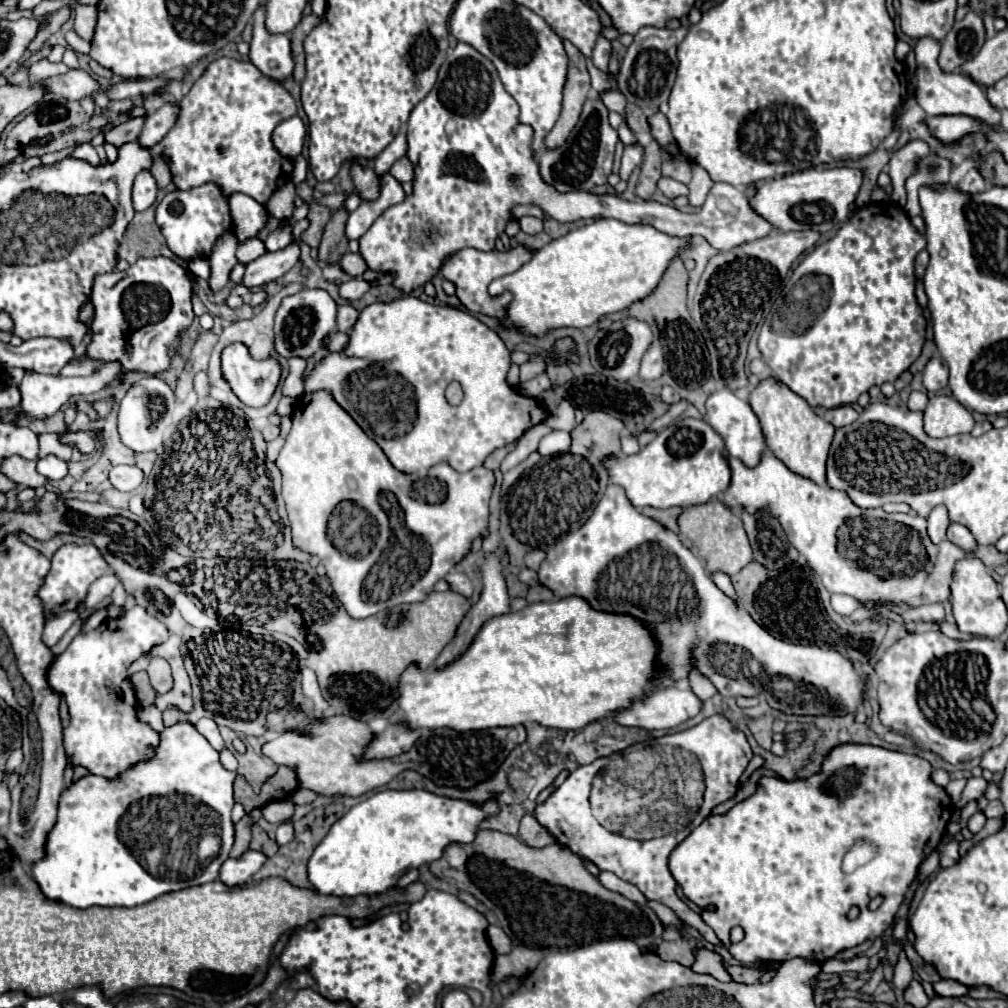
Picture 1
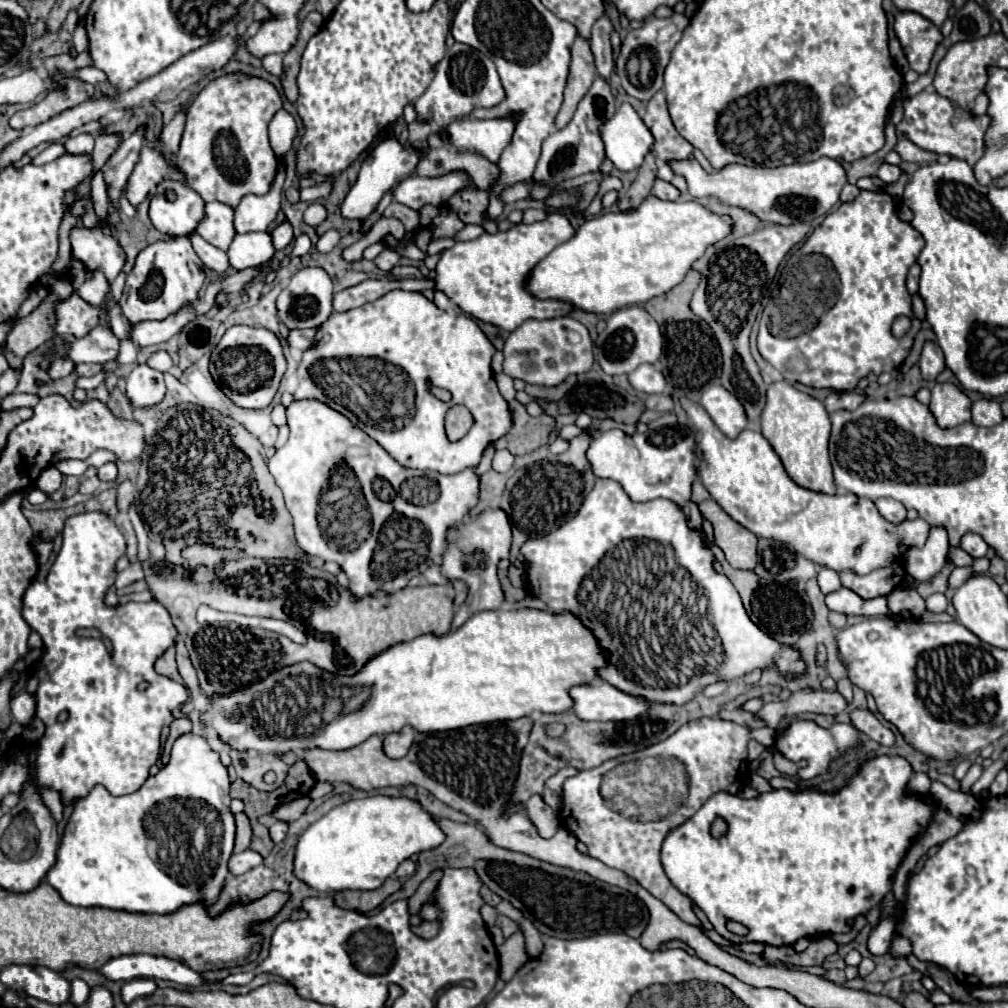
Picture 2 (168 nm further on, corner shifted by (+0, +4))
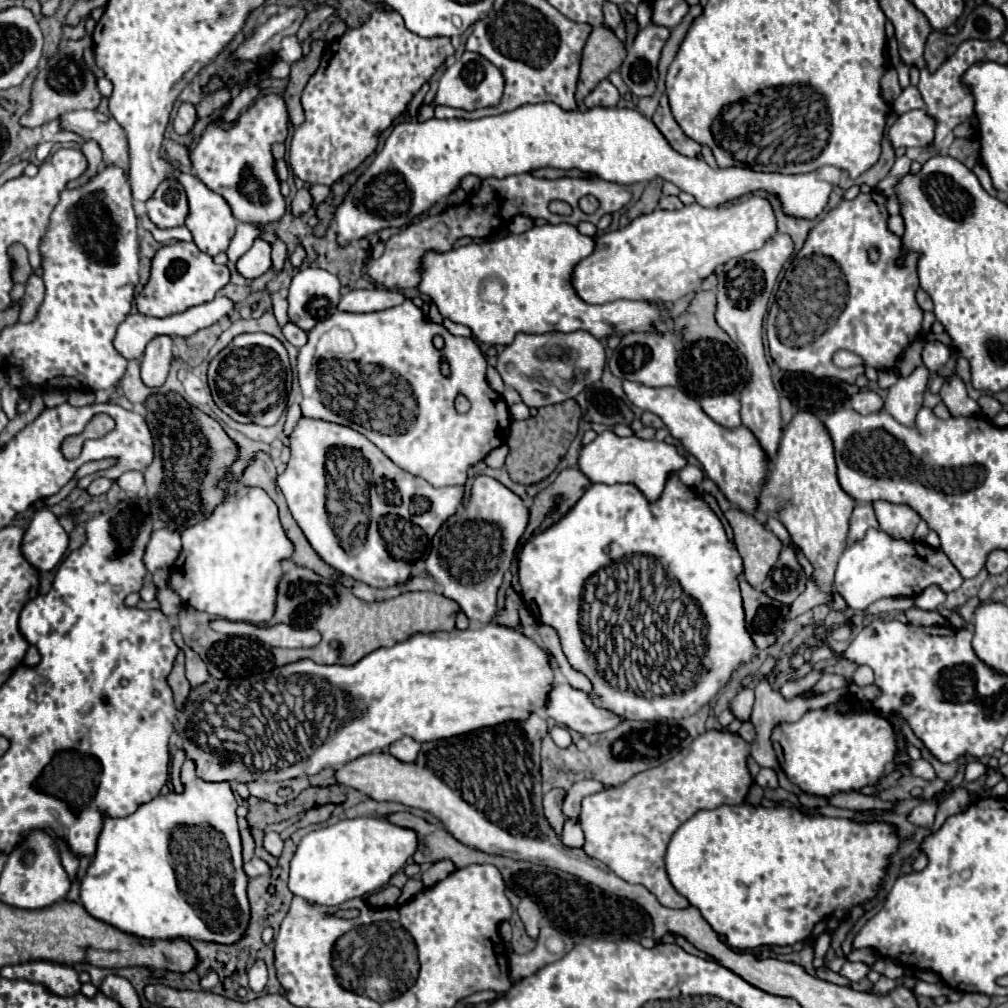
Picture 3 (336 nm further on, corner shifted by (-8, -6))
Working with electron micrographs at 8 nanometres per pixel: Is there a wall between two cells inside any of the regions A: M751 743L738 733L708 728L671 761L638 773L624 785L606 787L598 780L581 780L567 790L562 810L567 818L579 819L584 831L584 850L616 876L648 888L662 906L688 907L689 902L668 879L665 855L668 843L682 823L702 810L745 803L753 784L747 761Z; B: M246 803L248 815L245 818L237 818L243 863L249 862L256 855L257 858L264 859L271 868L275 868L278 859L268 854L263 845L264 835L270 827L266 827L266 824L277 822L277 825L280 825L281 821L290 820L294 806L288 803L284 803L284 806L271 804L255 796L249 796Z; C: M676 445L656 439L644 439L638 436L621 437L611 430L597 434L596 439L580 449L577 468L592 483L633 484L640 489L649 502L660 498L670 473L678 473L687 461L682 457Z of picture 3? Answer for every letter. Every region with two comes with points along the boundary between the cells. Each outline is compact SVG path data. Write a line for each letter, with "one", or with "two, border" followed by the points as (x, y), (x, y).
A: two, border (606, 788), (586, 795), (581, 800), (579, 818)
B: two, border (246, 817), (245, 820), (254, 843), (255, 854)
C: one

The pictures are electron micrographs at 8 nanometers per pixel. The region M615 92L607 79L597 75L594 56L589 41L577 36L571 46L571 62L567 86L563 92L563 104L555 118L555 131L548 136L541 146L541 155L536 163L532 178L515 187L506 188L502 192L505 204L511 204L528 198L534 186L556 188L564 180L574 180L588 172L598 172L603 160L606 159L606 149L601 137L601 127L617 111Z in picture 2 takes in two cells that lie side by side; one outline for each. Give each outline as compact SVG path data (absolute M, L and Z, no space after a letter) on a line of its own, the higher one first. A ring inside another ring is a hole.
M577 36L574 45L571 46L567 86L563 92L562 107L555 118L556 130L562 130L572 121L578 103L586 96L596 77L596 65L589 41Z
M597 75L586 96L578 103L572 121L562 130L553 131L547 140L544 140L532 178L524 183L515 184L515 187L506 188L501 196L503 202L511 204L528 198L536 184L546 188L556 188L564 180L574 180L588 172L598 172L603 160L607 157L601 137L601 127L607 123L607 120L612 119L617 109L615 92L611 89L607 79Z

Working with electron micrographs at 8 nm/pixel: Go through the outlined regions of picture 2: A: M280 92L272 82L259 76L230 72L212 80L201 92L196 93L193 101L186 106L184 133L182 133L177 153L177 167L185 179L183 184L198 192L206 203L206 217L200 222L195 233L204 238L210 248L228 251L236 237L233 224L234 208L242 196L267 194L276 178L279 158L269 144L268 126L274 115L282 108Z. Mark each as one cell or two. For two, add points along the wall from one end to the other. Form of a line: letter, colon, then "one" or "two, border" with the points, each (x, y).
A: two, border (206, 203), (217, 200), (233, 208)

